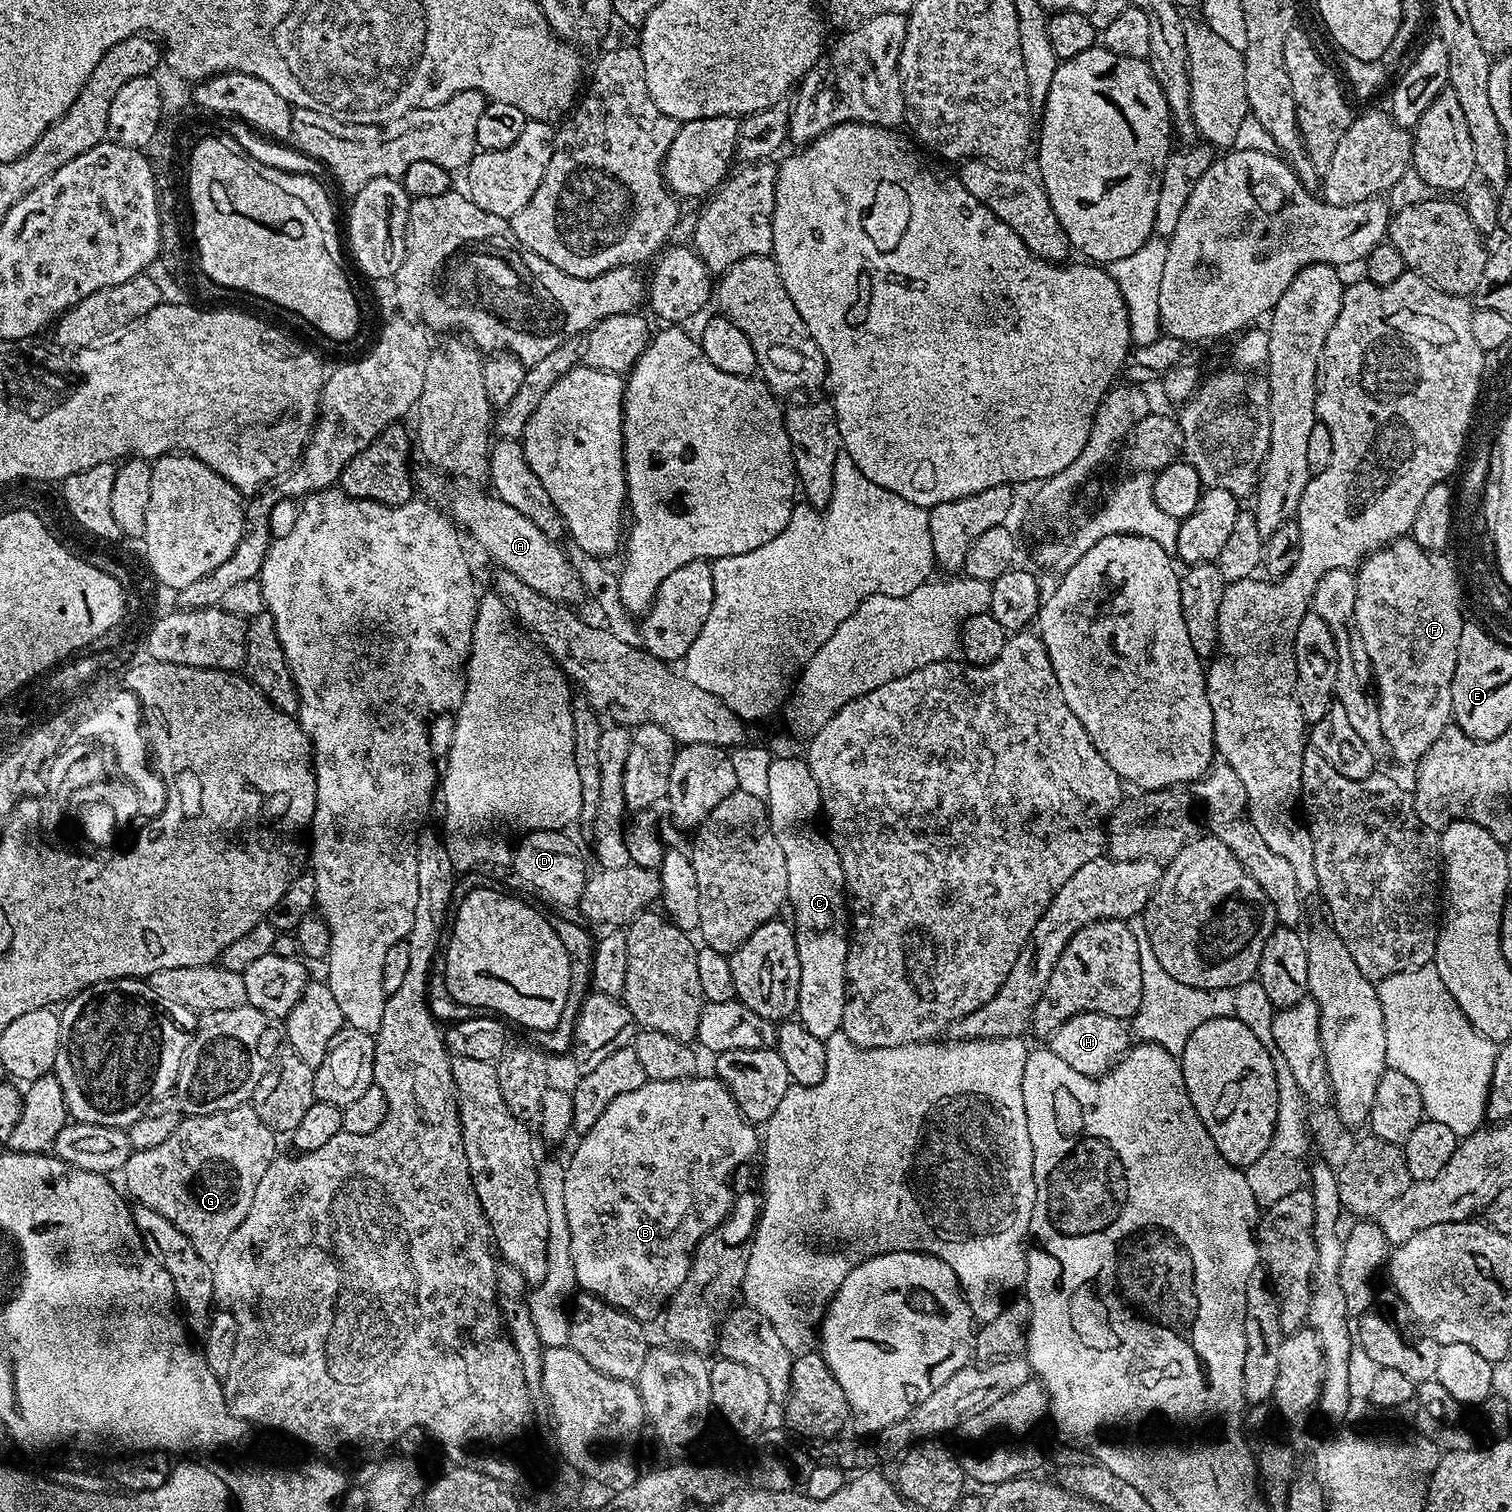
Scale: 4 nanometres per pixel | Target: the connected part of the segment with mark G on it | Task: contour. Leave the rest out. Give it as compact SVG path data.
M251 1103L239 1104L234 1110L215 1112L205 1116L184 1116L180 1125L158 1146L150 1146L150 1150L133 1150L124 1164L122 1177L123 1187L128 1187L127 1195L137 1205L158 1210L190 1242L201 1254L214 1254L242 1226L242 1218L250 1210L250 1202L254 1202L254 1190L258 1190L258 1182L262 1182L262 1174L270 1166L270 1162L278 1155L276 1149L277 1133L268 1129L255 1114Z

